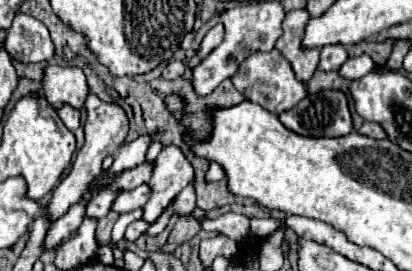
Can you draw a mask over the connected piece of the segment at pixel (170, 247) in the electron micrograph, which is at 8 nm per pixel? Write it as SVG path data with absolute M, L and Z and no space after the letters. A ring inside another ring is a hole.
M179 217L167 243L160 249L161 252L171 255L184 242L191 240L201 230L200 223L193 217Z

